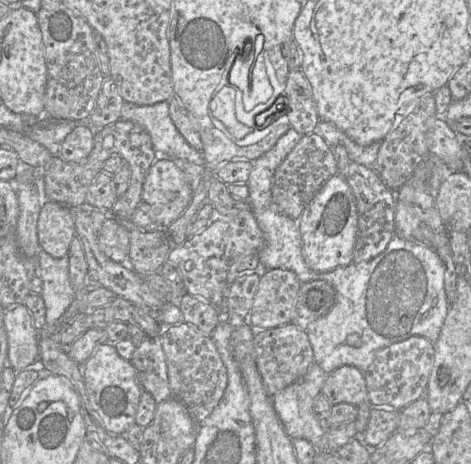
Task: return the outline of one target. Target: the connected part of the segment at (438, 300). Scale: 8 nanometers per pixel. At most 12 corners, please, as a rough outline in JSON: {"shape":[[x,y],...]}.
{"shape":[[264,208],[263,270],[336,290],[305,331],[327,374],[435,344],[450,303],[434,249],[394,235],[373,259],[312,270]]}

